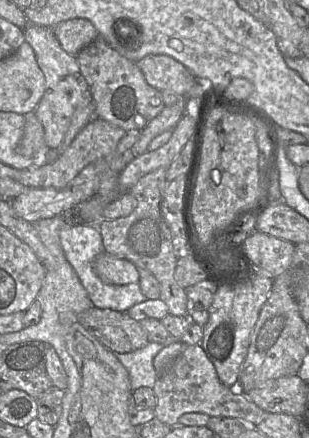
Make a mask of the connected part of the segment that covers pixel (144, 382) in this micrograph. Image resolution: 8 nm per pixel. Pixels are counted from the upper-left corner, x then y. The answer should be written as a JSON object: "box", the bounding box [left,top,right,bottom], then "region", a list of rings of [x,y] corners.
{"box":[115,342,164,390],"region":[[[149,342],[132,352],[115,353],[128,371],[132,390],[139,387],[154,387],[159,373],[154,369],[153,360],[164,346],[158,342]]]}

